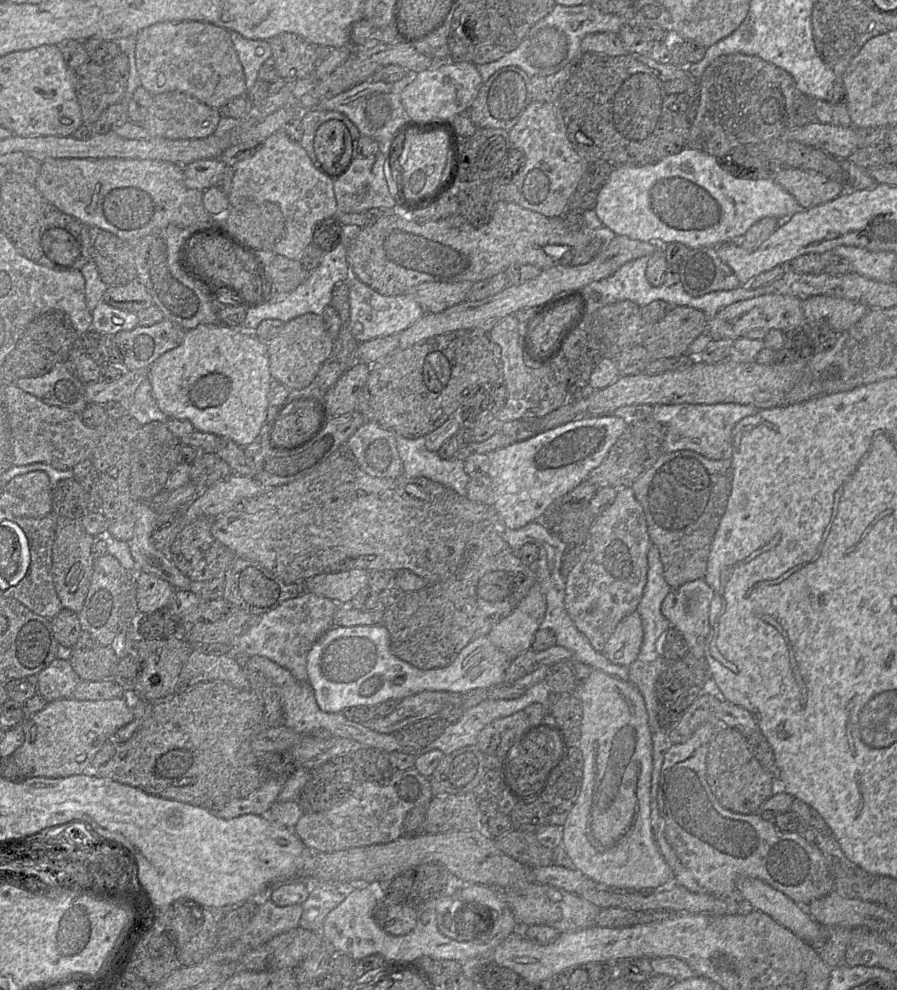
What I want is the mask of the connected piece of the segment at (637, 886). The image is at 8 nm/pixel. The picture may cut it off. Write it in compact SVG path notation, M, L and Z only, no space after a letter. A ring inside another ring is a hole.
M593 669L587 680L576 688L576 695L582 706L582 720L580 727L580 738L577 743L583 756L583 778L579 796L572 809L568 812L566 821L562 826L563 837L561 846L571 859L576 870L593 880L597 884L614 890L653 891L668 886L673 882L673 873L655 841L651 826L651 773L652 773L652 740L648 725L648 715L644 699L637 687L629 680L614 678L605 672Z

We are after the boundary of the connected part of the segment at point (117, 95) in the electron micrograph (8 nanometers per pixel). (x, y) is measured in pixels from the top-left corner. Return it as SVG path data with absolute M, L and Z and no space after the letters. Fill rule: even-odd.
M124 53L101 65L88 59L74 73L82 125L92 125L105 109L121 101L129 79L129 59Z

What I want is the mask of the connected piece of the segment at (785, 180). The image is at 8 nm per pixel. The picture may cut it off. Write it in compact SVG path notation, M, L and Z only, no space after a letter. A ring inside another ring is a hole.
M779 168L769 171L769 176L789 192L804 209L829 202L845 191L844 183L815 171Z

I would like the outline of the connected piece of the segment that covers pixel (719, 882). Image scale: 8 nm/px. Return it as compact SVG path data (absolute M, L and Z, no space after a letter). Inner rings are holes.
M705 722L702 723L690 736L690 738L679 744L673 744L665 753L664 760L661 766L661 772L658 783L658 791L657 791L657 806L658 810L664 819L665 822L665 838L676 854L677 858L681 862L681 864L688 869L697 883L705 890L706 893L713 894L718 897L728 897L738 895L736 892L736 881L741 877L750 877L760 879L773 888L781 891L789 898L791 898L794 902L799 904L802 907L808 909L808 904L816 899L819 899L832 891L834 891L834 879L829 869L829 857L827 857L824 852L815 844L810 844L805 839L803 839L796 831L793 832L783 832L780 831L773 821L768 821L761 818L756 813L752 814L742 814L730 811L724 808L716 799L714 794L712 793L706 779L706 758L708 753L708 748L711 739L713 738L715 732L717 730L716 722Z

